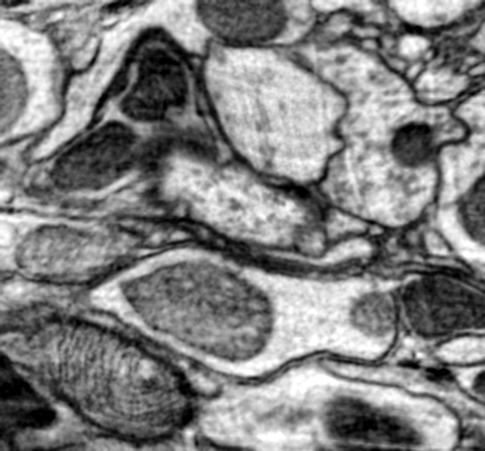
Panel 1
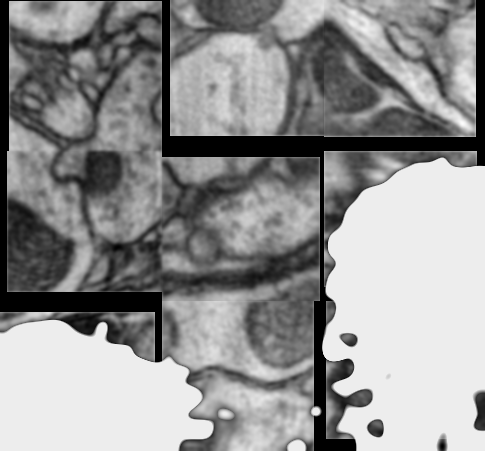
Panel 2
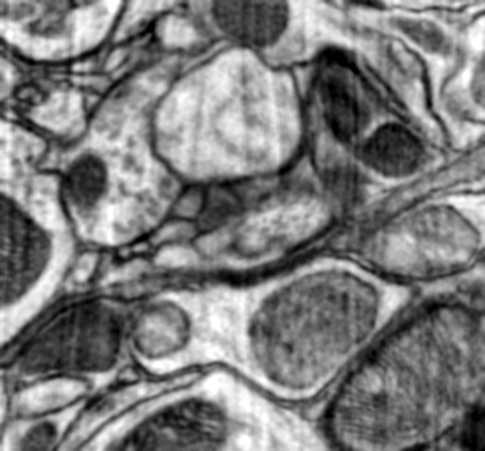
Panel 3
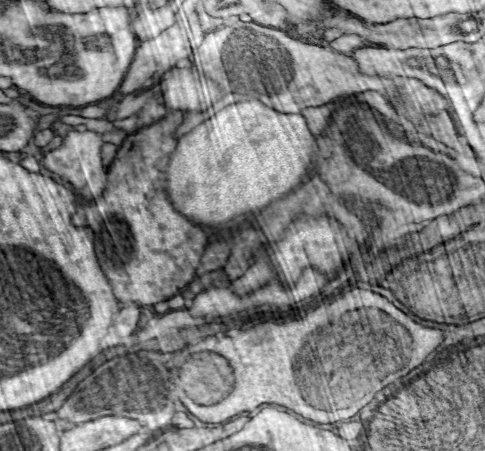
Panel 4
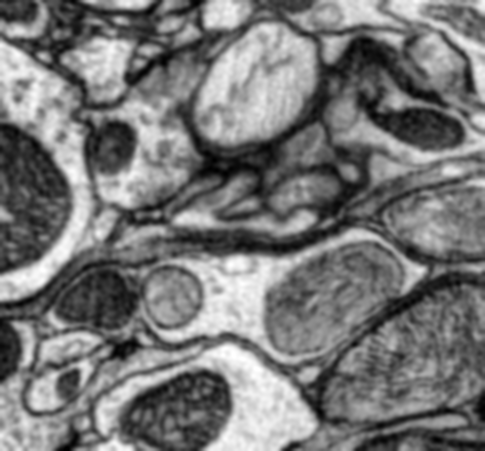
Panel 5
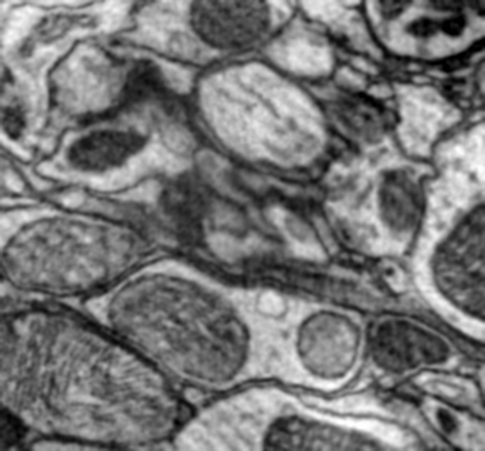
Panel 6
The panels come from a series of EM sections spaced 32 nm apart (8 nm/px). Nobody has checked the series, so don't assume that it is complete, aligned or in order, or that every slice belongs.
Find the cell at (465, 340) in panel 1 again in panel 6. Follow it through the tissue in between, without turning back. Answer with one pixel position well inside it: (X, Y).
(461, 391)

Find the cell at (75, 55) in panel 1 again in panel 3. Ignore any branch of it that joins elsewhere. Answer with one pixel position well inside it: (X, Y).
(410, 65)

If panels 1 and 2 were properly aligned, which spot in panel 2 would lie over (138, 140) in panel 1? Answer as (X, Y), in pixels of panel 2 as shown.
(373, 129)

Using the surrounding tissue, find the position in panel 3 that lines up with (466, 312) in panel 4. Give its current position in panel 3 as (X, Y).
(432, 267)

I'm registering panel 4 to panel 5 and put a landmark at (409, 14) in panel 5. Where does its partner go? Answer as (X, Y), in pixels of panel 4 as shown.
(382, 71)

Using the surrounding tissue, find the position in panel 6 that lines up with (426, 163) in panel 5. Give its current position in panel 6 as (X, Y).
(99, 192)

